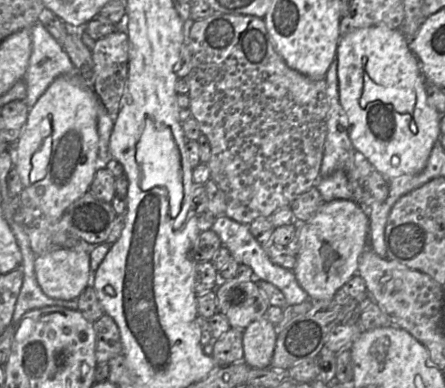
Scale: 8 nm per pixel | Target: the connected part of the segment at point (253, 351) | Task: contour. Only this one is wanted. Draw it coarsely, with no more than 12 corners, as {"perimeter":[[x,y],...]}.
{"perimeter":[[266,317],[243,330],[243,361],[269,368],[276,326]]}

